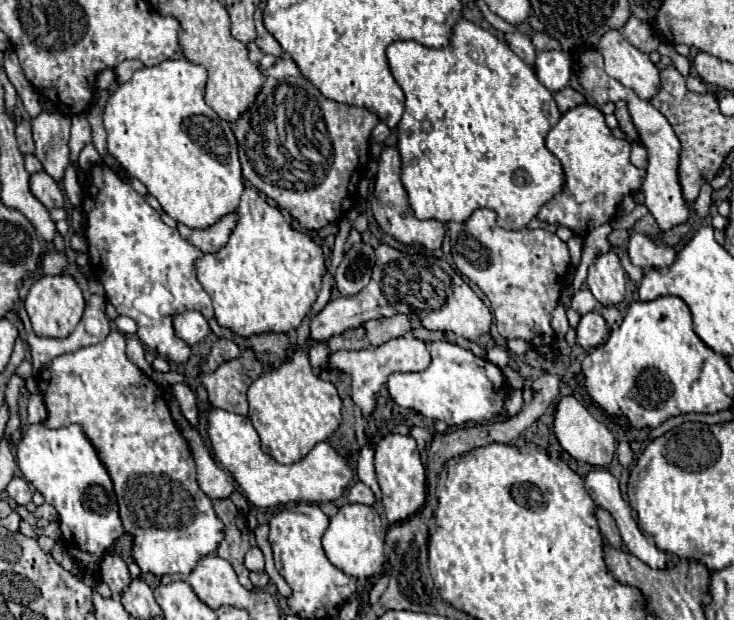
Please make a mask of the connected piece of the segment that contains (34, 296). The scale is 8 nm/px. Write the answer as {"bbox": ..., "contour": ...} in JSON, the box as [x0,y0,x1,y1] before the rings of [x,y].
{"bbox":[25,274,85,338],"contour":[[[65,274],[43,276],[31,286],[31,290],[25,298],[25,310],[31,318],[31,326],[37,336],[67,338],[81,322],[81,316],[85,310],[85,300],[83,300],[81,288],[77,286],[77,282],[71,276],[65,276]]]}

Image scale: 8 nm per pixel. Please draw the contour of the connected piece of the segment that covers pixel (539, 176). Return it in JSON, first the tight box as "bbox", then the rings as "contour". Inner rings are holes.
{"bbox":[387,18,565,230],"contour":[[[461,18],[453,26],[453,34],[449,38],[449,46],[433,49],[413,40],[393,42],[387,48],[387,60],[389,60],[389,70],[391,70],[393,78],[395,78],[395,82],[403,88],[405,98],[407,98],[405,114],[403,114],[399,126],[397,126],[397,138],[399,138],[397,148],[399,148],[399,154],[401,154],[401,180],[403,180],[403,186],[407,190],[411,210],[413,210],[413,214],[419,220],[439,220],[439,222],[455,220],[455,222],[465,222],[475,208],[491,208],[497,214],[497,224],[501,228],[519,230],[519,228],[527,226],[531,218],[537,216],[539,208],[545,202],[549,202],[557,192],[561,192],[563,182],[565,182],[561,162],[545,148],[545,134],[559,122],[561,112],[557,110],[553,94],[535,78],[533,68],[529,68],[525,62],[521,62],[509,50],[509,46],[505,42],[497,40],[497,36],[493,36],[491,32],[475,26],[473,22]]]}

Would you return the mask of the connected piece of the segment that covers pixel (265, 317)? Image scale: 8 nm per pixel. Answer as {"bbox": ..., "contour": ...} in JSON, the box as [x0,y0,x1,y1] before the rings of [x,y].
{"bbox":[195,186,325,336],"contour":[[[245,186],[239,202],[239,220],[229,238],[229,242],[217,254],[205,254],[195,262],[197,280],[213,300],[215,320],[219,326],[229,328],[239,336],[255,334],[287,334],[297,330],[303,318],[309,314],[317,300],[321,288],[321,276],[325,272],[325,258],[321,246],[317,246],[309,236],[291,228],[277,206],[271,206],[255,188]]]}

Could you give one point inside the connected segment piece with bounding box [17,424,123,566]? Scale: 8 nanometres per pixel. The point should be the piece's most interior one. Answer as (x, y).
(61, 464)

